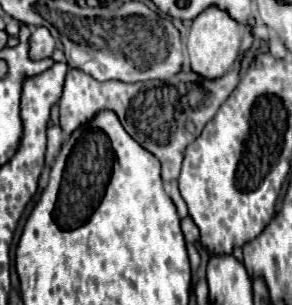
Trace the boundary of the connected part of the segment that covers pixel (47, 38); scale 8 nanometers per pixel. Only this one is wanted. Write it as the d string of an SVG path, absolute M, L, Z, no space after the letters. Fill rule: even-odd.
M37 27L29 39L29 59L31 61L47 59L51 57L53 51L55 51L55 39L45 27Z

